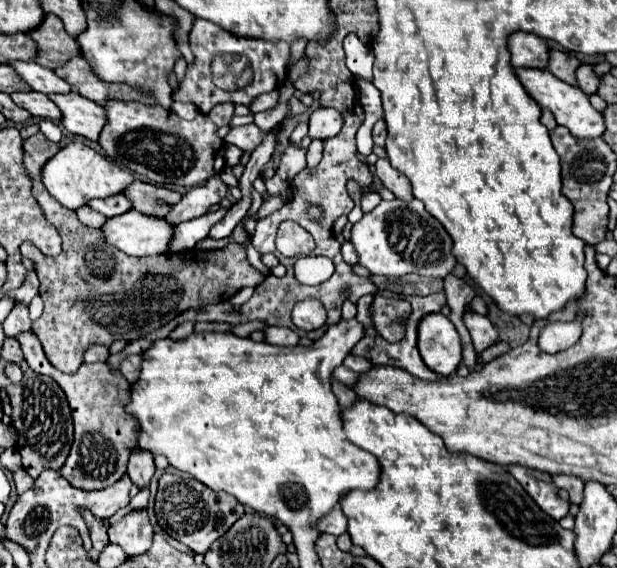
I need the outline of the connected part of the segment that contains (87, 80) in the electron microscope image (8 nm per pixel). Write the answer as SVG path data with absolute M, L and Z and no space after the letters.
M73 55L69 61L57 67L55 75L67 79L67 83L73 85L77 93L99 105L103 105L103 99L139 99L141 103L155 105L153 99L147 99L147 95L139 95L139 91L131 91L131 87L123 87L119 83L107 83L97 75L93 75L91 67L83 63L81 55Z

